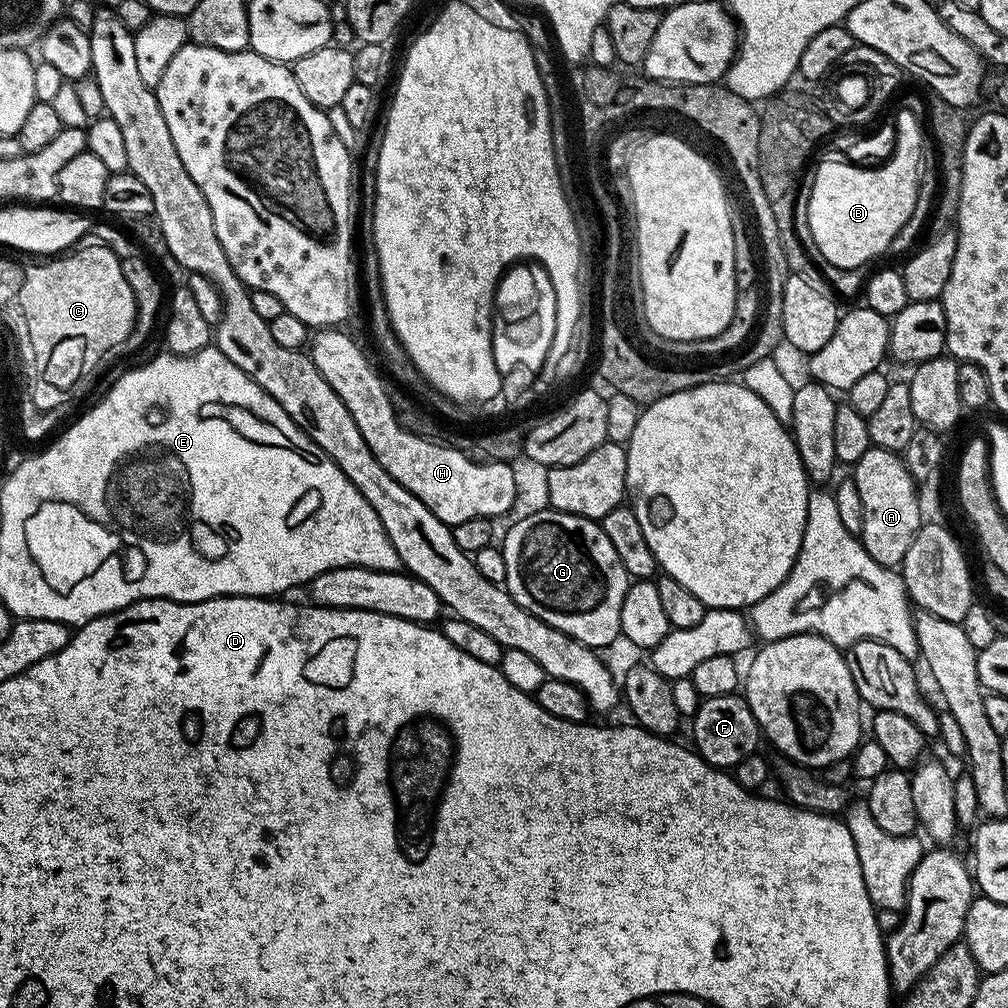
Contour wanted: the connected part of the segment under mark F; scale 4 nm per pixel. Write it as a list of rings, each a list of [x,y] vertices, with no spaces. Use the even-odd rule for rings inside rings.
[[[740,694],[701,699],[700,707],[697,708],[696,715],[691,717],[690,724],[693,740],[691,743],[695,751],[713,768],[735,770],[742,758],[761,747],[760,740],[762,744],[760,723],[754,718],[748,701]]]

